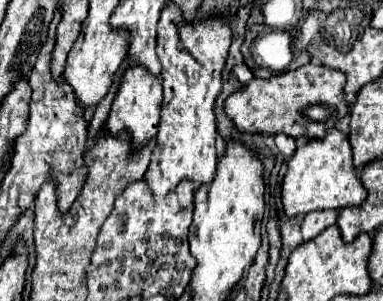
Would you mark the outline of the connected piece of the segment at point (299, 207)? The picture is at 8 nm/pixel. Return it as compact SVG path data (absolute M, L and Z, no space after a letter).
M330 128L324 138L296 140L296 152L288 160L288 172L282 180L282 204L288 218L302 216L312 210L340 210L346 206L358 206L364 198L366 190L354 174L352 150L344 132Z

